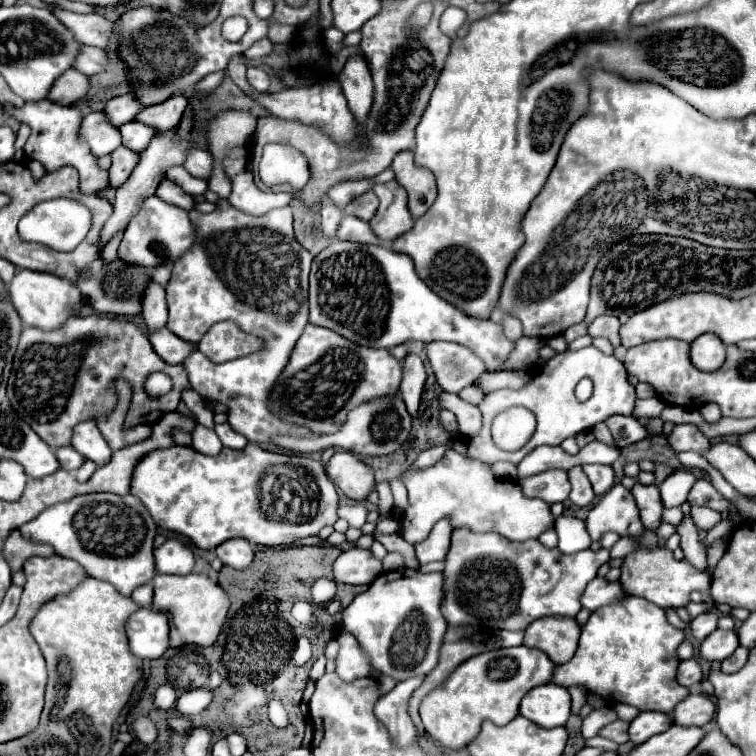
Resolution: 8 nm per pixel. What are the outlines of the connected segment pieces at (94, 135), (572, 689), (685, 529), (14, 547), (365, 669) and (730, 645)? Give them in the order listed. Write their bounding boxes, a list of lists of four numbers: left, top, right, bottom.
[[79,112,121,158],[567,686,587,714],[677,502,707,570],[3,530,53,574],[335,630,371,682],[699,630,739,662]]

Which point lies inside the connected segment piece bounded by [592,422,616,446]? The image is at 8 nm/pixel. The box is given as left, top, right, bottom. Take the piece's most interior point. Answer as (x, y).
(601, 432)

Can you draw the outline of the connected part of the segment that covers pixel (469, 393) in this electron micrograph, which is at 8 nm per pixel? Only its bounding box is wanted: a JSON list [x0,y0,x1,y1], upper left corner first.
[459,386,485,404]

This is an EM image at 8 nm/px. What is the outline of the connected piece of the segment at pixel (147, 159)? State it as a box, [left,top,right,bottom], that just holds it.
[101,128,191,246]

